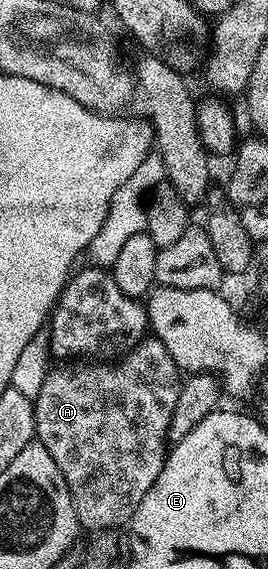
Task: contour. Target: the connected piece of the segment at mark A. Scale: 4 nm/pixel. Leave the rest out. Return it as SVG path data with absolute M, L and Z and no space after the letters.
M144 337L131 349L125 351L128 352L117 363L76 363L77 361L72 361L67 365L56 365L60 367L53 366L49 370L46 379L42 381L42 390L40 390L38 397L34 400L36 408L36 439L42 445L46 445L46 453L50 453L50 457L54 457L54 465L58 465L58 469L66 481L66 489L70 489L70 497L76 510L76 520L80 522L81 528L85 532L88 531L88 533L111 531L131 524L132 515L138 509L142 497L146 497L150 485L154 485L158 473L164 467L168 430L170 429L174 405L177 404L182 384L182 372L177 367L174 357L170 357L166 345L162 345L162 341L158 341L154 337Z

